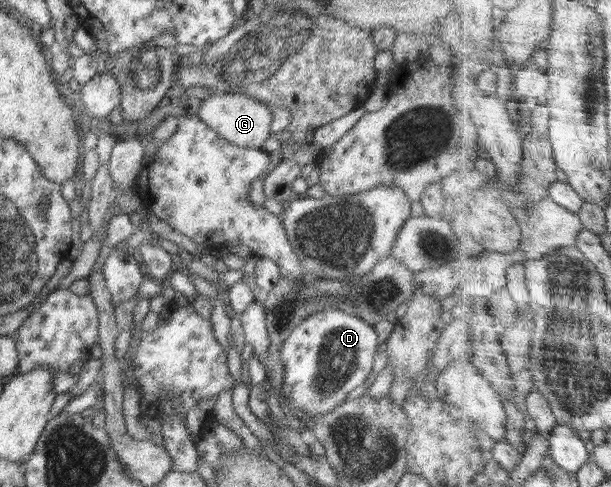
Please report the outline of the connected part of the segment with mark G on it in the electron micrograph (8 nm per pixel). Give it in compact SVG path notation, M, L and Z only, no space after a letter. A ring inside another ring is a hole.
M212 92L200 106L198 118L203 120L213 131L217 132L223 139L243 148L254 148L262 150L262 147L271 135L271 110L268 104L260 102L247 94Z

